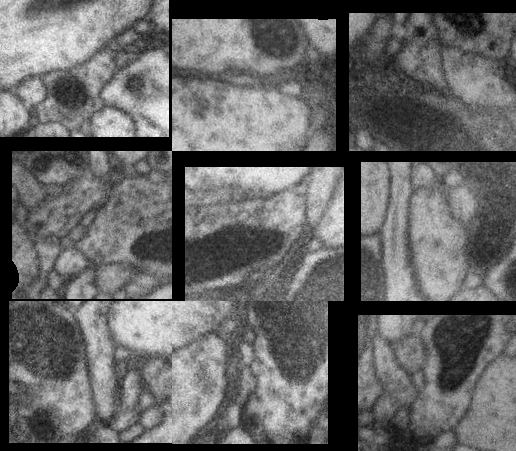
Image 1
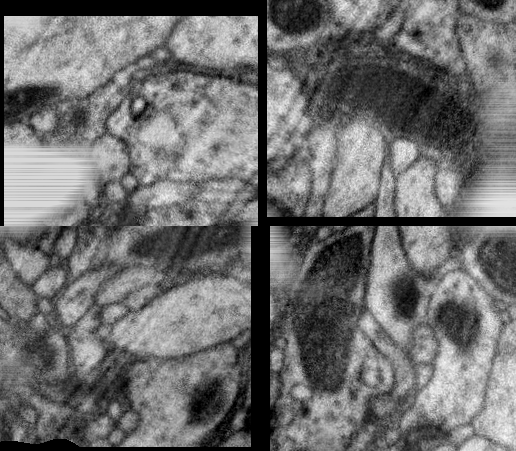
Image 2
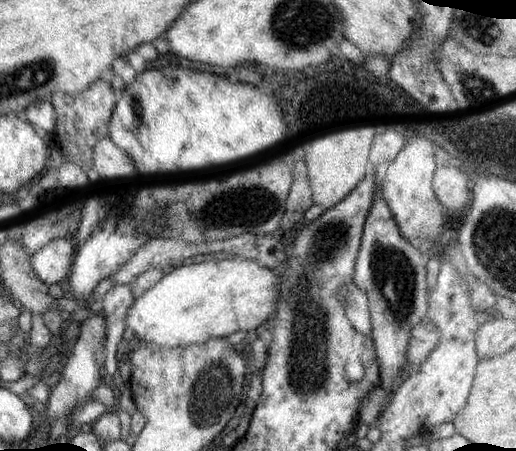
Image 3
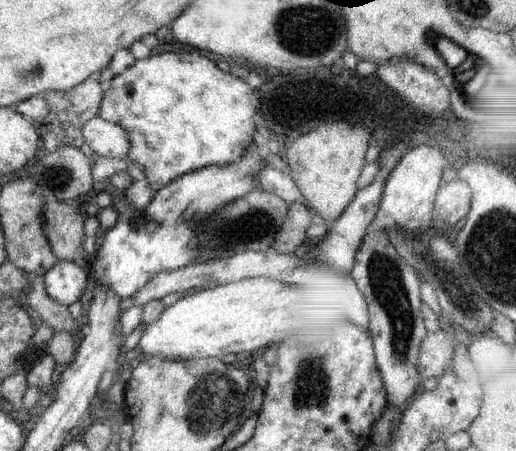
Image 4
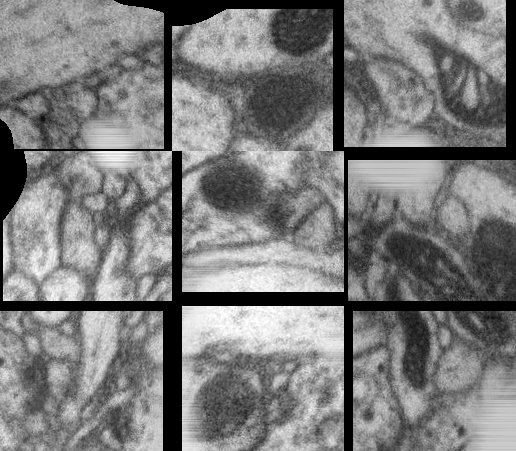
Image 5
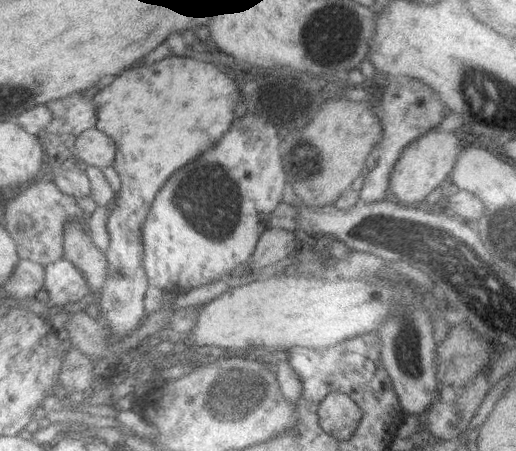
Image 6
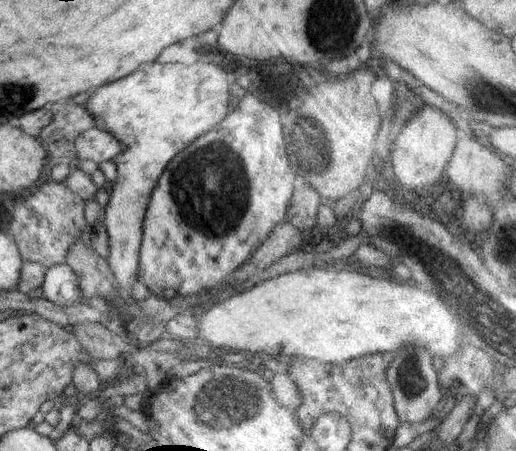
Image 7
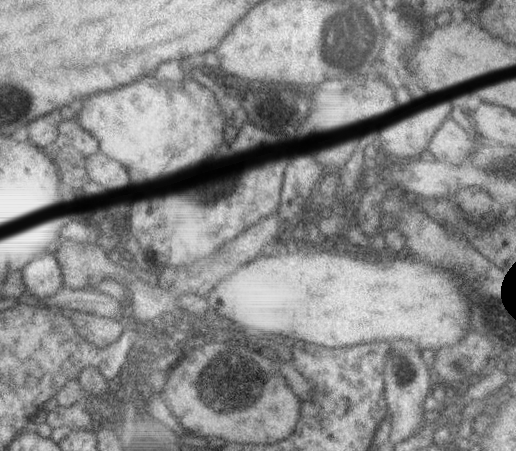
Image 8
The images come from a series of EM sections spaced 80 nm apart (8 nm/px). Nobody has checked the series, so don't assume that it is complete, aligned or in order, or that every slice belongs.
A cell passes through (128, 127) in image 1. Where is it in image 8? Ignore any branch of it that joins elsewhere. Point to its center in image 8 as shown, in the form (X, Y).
(109, 174)

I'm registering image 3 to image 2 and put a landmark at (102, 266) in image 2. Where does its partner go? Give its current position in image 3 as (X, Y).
(104, 241)

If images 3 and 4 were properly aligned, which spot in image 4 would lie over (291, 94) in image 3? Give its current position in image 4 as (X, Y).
(281, 86)

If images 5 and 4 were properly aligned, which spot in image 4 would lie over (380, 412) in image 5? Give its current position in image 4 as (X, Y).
(368, 401)

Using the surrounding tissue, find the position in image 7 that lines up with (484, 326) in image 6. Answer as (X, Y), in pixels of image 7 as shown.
(482, 344)

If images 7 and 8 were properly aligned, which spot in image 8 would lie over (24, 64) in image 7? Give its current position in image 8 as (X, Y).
(23, 64)

